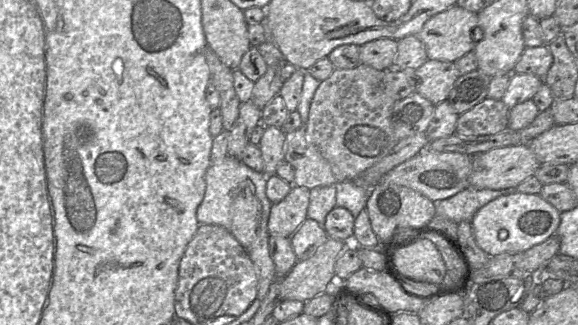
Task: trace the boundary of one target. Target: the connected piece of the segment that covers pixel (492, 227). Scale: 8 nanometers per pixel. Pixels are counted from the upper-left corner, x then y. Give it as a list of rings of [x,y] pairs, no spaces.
[[[518,191],[501,195],[481,207],[472,217],[471,227],[477,245],[489,256],[525,251],[555,234],[560,212],[539,194]]]

